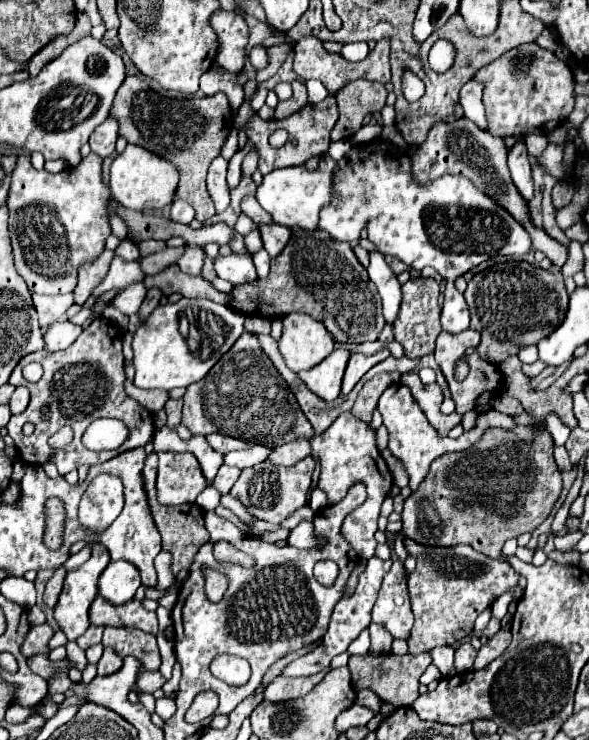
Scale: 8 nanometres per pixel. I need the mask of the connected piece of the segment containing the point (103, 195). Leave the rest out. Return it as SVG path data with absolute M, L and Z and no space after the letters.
M90 153L76 167L52 175L36 171L28 155L18 155L8 193L8 231L12 239L14 265L18 273L30 283L30 291L38 295L72 293L78 283L78 269L98 259L104 251L104 241L112 233L106 215L106 201L110 199L108 185L100 177L102 159Z

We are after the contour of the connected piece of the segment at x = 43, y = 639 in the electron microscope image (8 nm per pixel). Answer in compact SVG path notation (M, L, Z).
M36 625L36 627L30 627L30 631L25 637L24 643L22 643L22 649L20 649L24 657L32 657L36 653L48 653L48 641L50 637L54 635L52 627L50 625Z

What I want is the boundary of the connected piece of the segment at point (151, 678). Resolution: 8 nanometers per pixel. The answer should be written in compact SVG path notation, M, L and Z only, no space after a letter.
M142 671L138 675L138 683L136 685L138 685L138 691L142 691L142 693L154 693L156 689L160 689L164 685L164 677L160 673Z

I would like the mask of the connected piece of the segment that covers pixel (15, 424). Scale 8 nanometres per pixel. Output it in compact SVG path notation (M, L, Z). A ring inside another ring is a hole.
M100 317L94 323L90 323L90 327L86 327L68 349L56 351L56 353L42 349L38 353L30 353L30 355L22 357L22 361L16 365L16 369L10 377L10 383L14 387L26 385L30 389L32 397L30 397L30 405L24 413L10 417L6 429L8 429L8 435L16 443L18 457L24 463L44 465L50 461L58 467L60 475L64 475L72 469L78 469L84 463L94 465L94 463L104 463L104 461L112 459L112 455L116 451L90 451L90 449L82 447L82 443L80 443L84 429L90 425L90 421L94 421L98 417L114 417L114 419L124 421L132 433L132 447L140 447L152 439L152 435L154 435L152 413L148 413L140 403L130 399L124 391L124 355L122 355L122 337L118 333L120 331L108 319ZM30 361L38 361L44 367L44 377L36 383L30 383L22 377L22 367ZM42 405L50 405L48 421L44 421L40 417ZM28 421L36 425L36 429L30 437L22 435L22 425ZM64 425L70 425L74 429L74 439L64 449L52 449L48 445L48 437L54 435Z

